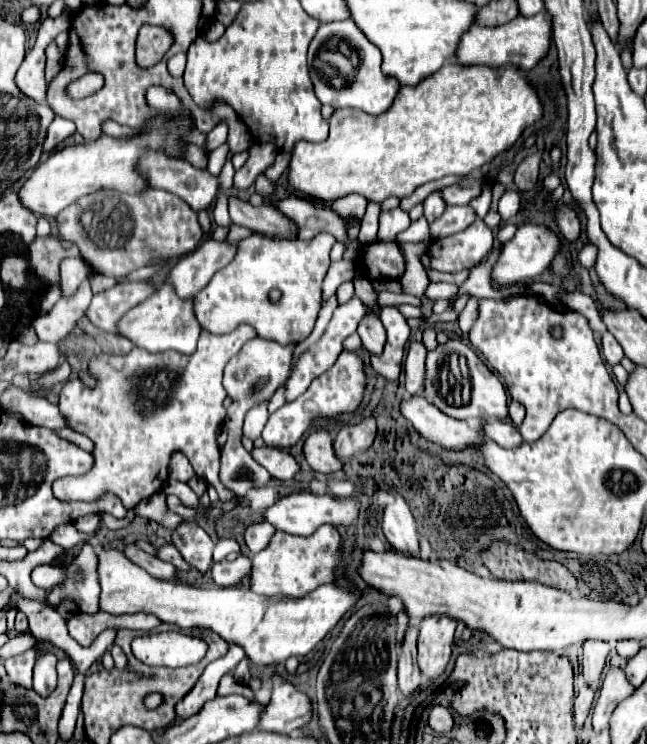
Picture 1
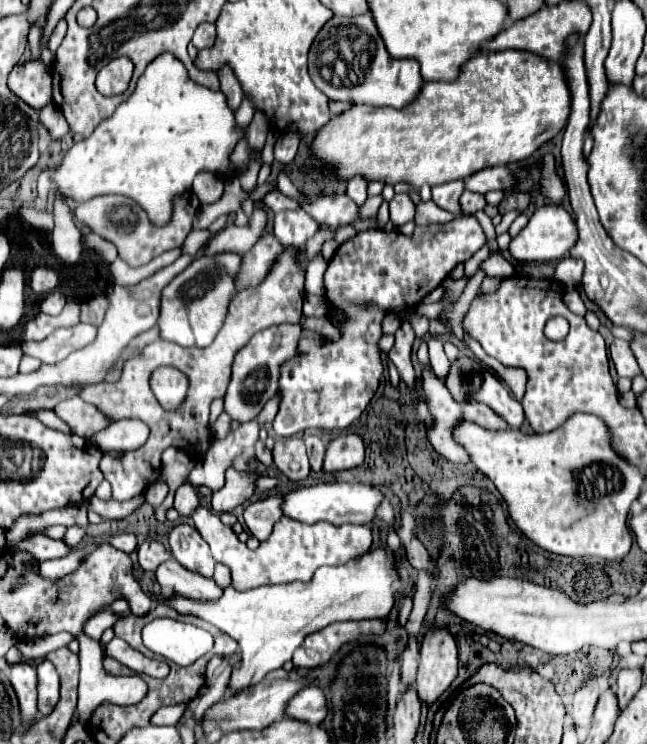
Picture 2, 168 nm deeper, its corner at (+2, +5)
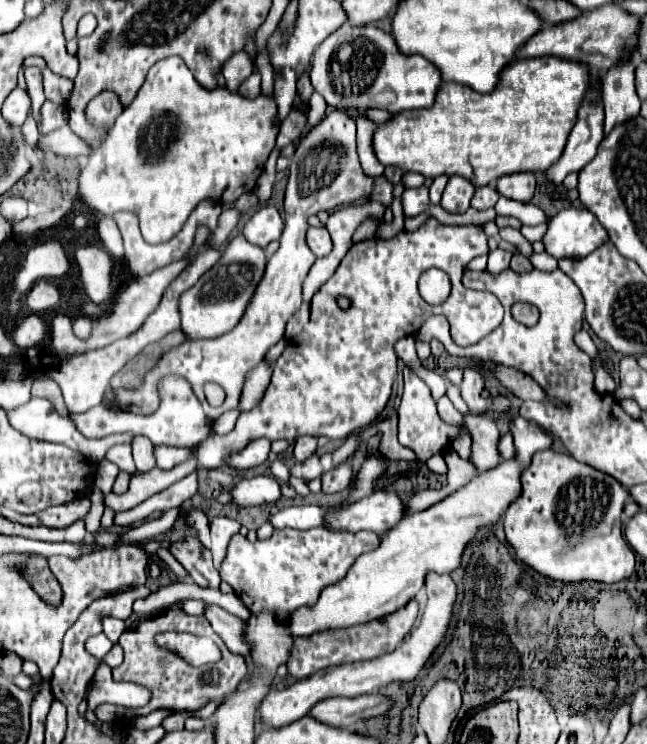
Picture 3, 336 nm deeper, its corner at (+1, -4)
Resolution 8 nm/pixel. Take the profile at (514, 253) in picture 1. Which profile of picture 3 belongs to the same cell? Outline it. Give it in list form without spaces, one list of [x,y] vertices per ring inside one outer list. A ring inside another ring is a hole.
[[[564,208],[548,220],[548,230],[542,238],[544,248],[554,258],[582,258],[594,252],[598,244],[608,240],[606,230],[594,220],[586,208]]]

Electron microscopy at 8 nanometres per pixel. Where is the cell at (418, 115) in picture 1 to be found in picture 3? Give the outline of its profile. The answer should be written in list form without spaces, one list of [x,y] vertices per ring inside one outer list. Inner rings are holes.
[[[554,56],[512,60],[502,68],[500,80],[490,94],[478,94],[462,84],[442,82],[432,108],[392,116],[374,130],[372,148],[382,166],[418,172],[424,178],[462,176],[474,186],[486,186],[502,174],[546,172],[564,150],[586,88],[588,68],[578,62],[566,62]]]

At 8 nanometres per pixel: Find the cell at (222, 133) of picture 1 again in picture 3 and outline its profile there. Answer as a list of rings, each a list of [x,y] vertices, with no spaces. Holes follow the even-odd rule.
[[[238,52],[234,54],[230,60],[226,60],[222,64],[222,76],[226,80],[226,88],[232,92],[238,92],[240,84],[252,74],[254,66],[250,62],[250,58],[244,54],[244,52]]]

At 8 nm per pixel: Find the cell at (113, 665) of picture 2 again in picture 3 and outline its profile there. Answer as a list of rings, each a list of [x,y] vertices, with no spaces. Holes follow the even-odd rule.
[[[172,608],[172,610],[152,618],[152,620],[146,620],[146,622],[138,624],[134,630],[128,630],[120,636],[120,646],[124,648],[124,662],[118,668],[112,670],[112,676],[114,676],[114,680],[136,682],[136,684],[142,684],[142,686],[150,688],[152,700],[146,708],[138,708],[138,710],[128,710],[128,708],[102,704],[96,710],[96,716],[102,722],[108,722],[108,724],[120,728],[122,724],[130,724],[134,718],[146,716],[146,714],[150,714],[158,708],[198,710],[198,708],[206,706],[210,700],[222,700],[226,694],[234,692],[234,688],[246,678],[246,672],[248,672],[246,670],[246,660],[240,654],[232,654],[218,634],[212,634],[212,640],[222,650],[222,660],[216,662],[216,664],[200,666],[200,668],[190,668],[184,660],[178,660],[178,656],[170,656],[170,652],[162,652],[154,644],[154,636],[158,632],[166,632],[166,630],[186,632],[186,628],[190,628],[190,620],[194,620],[194,616],[188,616],[188,614],[180,612],[178,608]]]

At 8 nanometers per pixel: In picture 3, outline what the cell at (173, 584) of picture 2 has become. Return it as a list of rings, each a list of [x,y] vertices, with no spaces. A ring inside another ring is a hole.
[[[204,604],[204,618],[212,624],[214,632],[224,640],[230,652],[238,652],[242,656],[248,656],[250,646],[244,642],[244,626],[246,622],[240,620],[238,616],[226,612],[224,608],[216,604]]]

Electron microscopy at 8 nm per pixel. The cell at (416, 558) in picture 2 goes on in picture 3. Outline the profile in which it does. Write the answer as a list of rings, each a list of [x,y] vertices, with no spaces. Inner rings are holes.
[[[436,572],[426,574],[424,588],[426,588],[428,600],[426,600],[422,620],[420,620],[418,628],[414,628],[412,634],[394,652],[374,658],[374,660],[358,662],[358,664],[330,666],[322,672],[316,672],[310,678],[294,682],[292,686],[284,688],[284,690],[276,690],[276,688],[270,690],[258,708],[260,722],[268,728],[282,728],[282,726],[288,726],[290,722],[296,722],[298,718],[306,716],[310,712],[310,708],[320,700],[326,700],[332,696],[354,698],[360,694],[370,694],[372,690],[378,690],[380,686],[386,686],[396,680],[414,680],[416,674],[426,664],[426,660],[430,658],[430,654],[434,652],[434,648],[440,644],[440,640],[448,628],[448,620],[450,620],[452,606],[456,600],[456,584],[452,582],[452,578],[448,574],[436,574]]]

